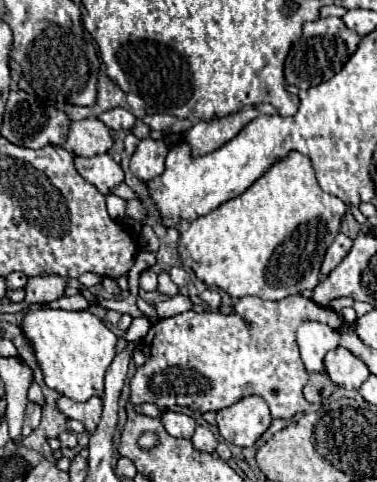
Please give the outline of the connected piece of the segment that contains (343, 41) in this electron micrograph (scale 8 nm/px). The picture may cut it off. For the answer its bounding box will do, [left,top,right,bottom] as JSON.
[285,17,359,91]

